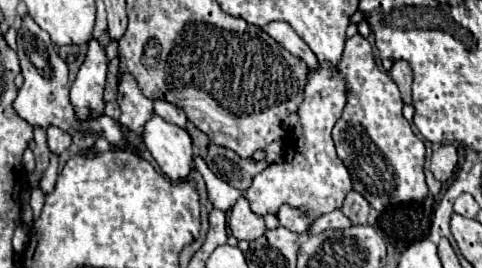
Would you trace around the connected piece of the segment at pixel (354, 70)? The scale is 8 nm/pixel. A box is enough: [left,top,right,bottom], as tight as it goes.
[332,35,430,211]

